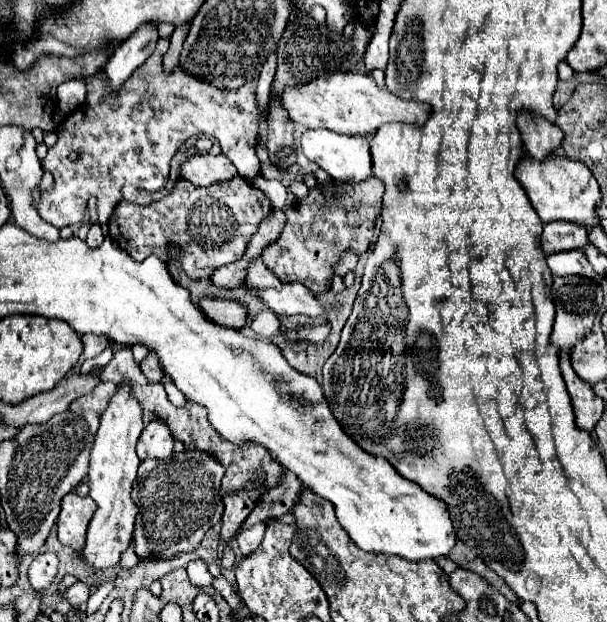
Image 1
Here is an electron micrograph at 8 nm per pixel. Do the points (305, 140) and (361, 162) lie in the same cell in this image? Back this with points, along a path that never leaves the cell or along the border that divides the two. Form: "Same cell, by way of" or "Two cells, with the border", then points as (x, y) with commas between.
Same cell, by way of (351, 152)

